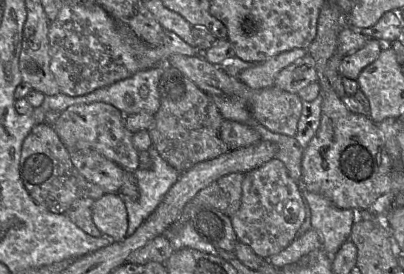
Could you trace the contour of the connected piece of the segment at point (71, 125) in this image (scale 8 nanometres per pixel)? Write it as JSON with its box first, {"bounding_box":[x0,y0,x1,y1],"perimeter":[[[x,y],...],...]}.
{"bounding_box":[53,104,139,173],"perimeter":[[[110,104],[72,105],[61,113],[53,129],[65,147],[95,150],[127,172],[134,173],[139,168],[139,152],[132,143],[133,133],[125,127],[124,114]]]}

